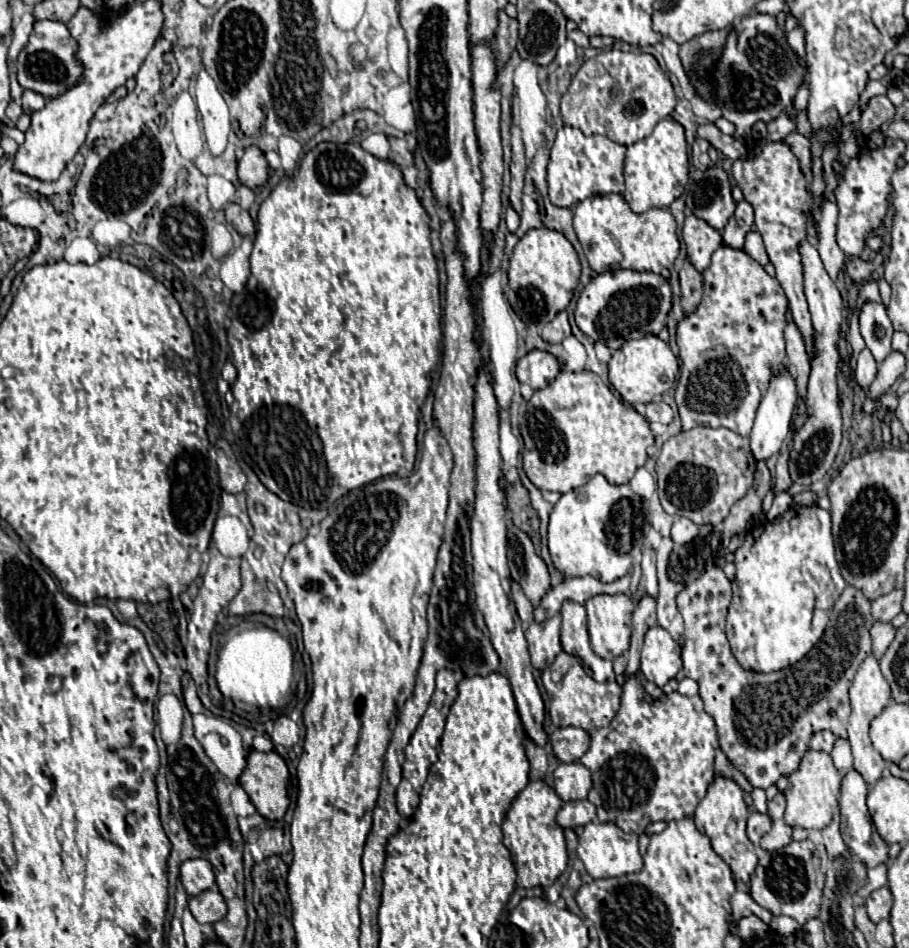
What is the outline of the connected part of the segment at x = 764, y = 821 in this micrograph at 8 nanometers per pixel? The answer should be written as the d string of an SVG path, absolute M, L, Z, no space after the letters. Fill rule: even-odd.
M752 812L748 818L748 836L750 840L758 846L760 838L770 830L770 816L768 814L760 814L760 812Z

